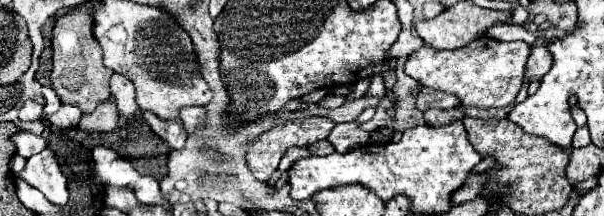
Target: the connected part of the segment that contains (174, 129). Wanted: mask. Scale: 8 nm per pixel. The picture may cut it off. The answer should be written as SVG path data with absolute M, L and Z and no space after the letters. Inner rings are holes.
M143 113L143 117L145 117L145 121L149 123L149 127L163 139L163 141L167 141L169 143L169 147L173 147L173 149L181 149L183 145L185 145L185 141L187 141L187 131L185 131L185 127L183 127L183 123L179 121L179 119L175 119L175 121L161 121L157 115L153 115L153 113Z

